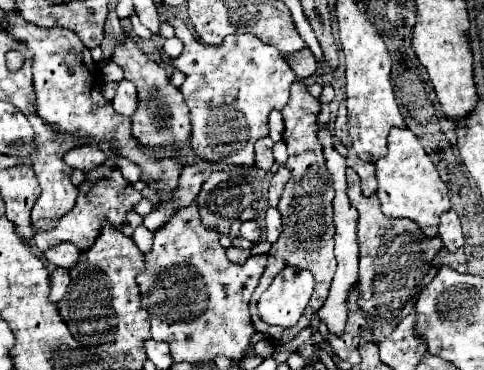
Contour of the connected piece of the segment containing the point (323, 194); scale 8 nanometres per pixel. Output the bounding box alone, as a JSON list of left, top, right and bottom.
[253,82,337,346]

